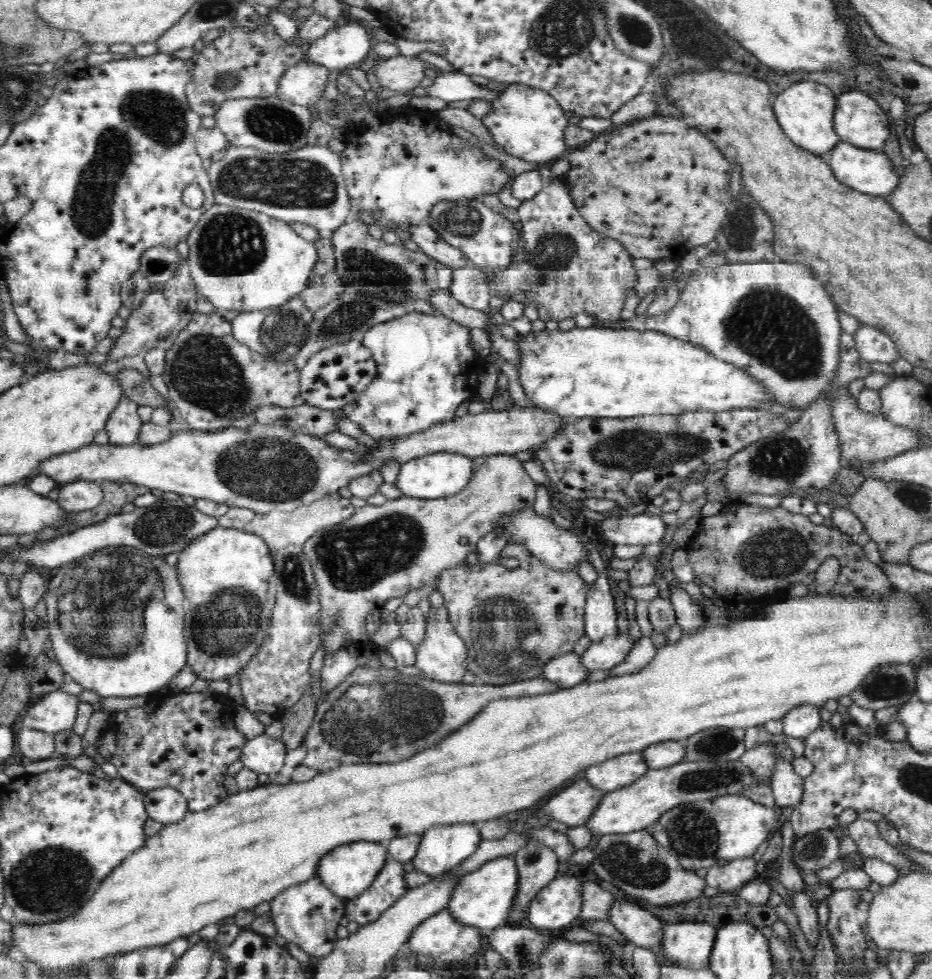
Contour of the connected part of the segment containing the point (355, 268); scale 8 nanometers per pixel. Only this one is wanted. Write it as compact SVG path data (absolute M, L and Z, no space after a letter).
M356 219L348 221L334 232L333 250L336 259L336 275L344 279L344 285L356 287L366 296L395 302L410 303L411 300L428 301L437 289L449 289L453 270L422 251L412 252L403 246L386 244L384 240L373 239L368 226Z

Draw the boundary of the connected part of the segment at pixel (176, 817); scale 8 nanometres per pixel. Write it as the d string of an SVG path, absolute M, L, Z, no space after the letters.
M163 785L144 792L145 807L149 819L165 826L175 824L186 816L188 800L176 788Z

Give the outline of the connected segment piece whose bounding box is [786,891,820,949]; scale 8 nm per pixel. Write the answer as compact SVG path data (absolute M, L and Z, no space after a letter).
M791 892L791 902L786 903L798 917L800 929L804 933L809 946L813 949L818 944L820 922L818 921L817 908L812 905L811 894Z

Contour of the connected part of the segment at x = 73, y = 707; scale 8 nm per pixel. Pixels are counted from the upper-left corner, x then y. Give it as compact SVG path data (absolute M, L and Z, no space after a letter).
M62 690L46 694L40 702L33 702L23 714L17 728L27 727L56 734L72 730L80 701Z

